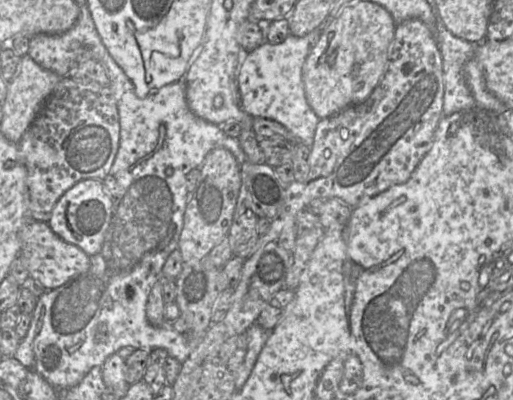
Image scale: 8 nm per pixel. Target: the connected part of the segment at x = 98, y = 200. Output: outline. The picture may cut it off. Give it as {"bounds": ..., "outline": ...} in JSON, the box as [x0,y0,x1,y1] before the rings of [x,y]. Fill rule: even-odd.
{"bounds":[47,179,113,256],"outline":[[[85,179],[77,182],[58,199],[47,224],[60,239],[92,256],[101,250],[112,211],[113,197],[106,193],[102,180]]]}

